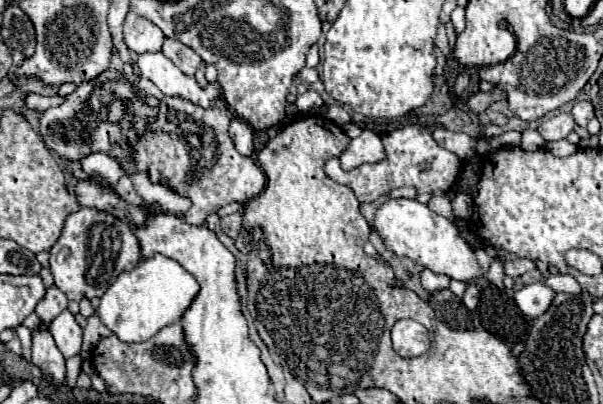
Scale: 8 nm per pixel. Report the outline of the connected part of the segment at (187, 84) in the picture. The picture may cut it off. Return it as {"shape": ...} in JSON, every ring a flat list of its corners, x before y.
{"shape":[[161,52,141,54,137,60,137,66,141,70,141,76,151,80,165,96,179,96,179,98,191,100,193,104,209,108,209,106,215,106,215,100,221,94,221,88,217,82,209,84,205,90,199,88,193,76,185,76]]}

